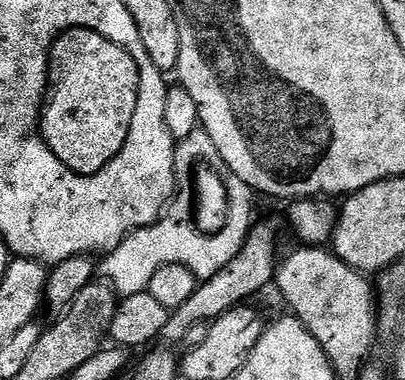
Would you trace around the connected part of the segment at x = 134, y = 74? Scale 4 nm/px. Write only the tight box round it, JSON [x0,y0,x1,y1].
[39,28,141,177]

